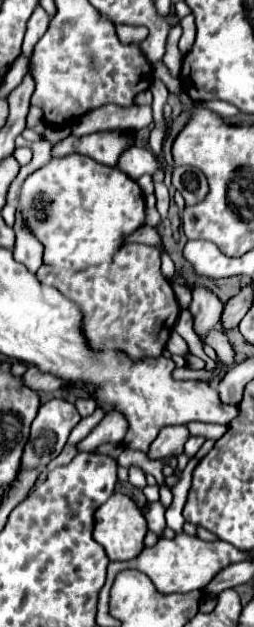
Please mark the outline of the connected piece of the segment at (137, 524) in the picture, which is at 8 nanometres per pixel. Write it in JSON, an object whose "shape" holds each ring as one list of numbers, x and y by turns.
{"shape":[[113,493,97,511,95,511,95,529,93,539,105,549,111,561,129,561,143,551,143,539,147,533,147,521,141,515,139,507,123,493]]}

